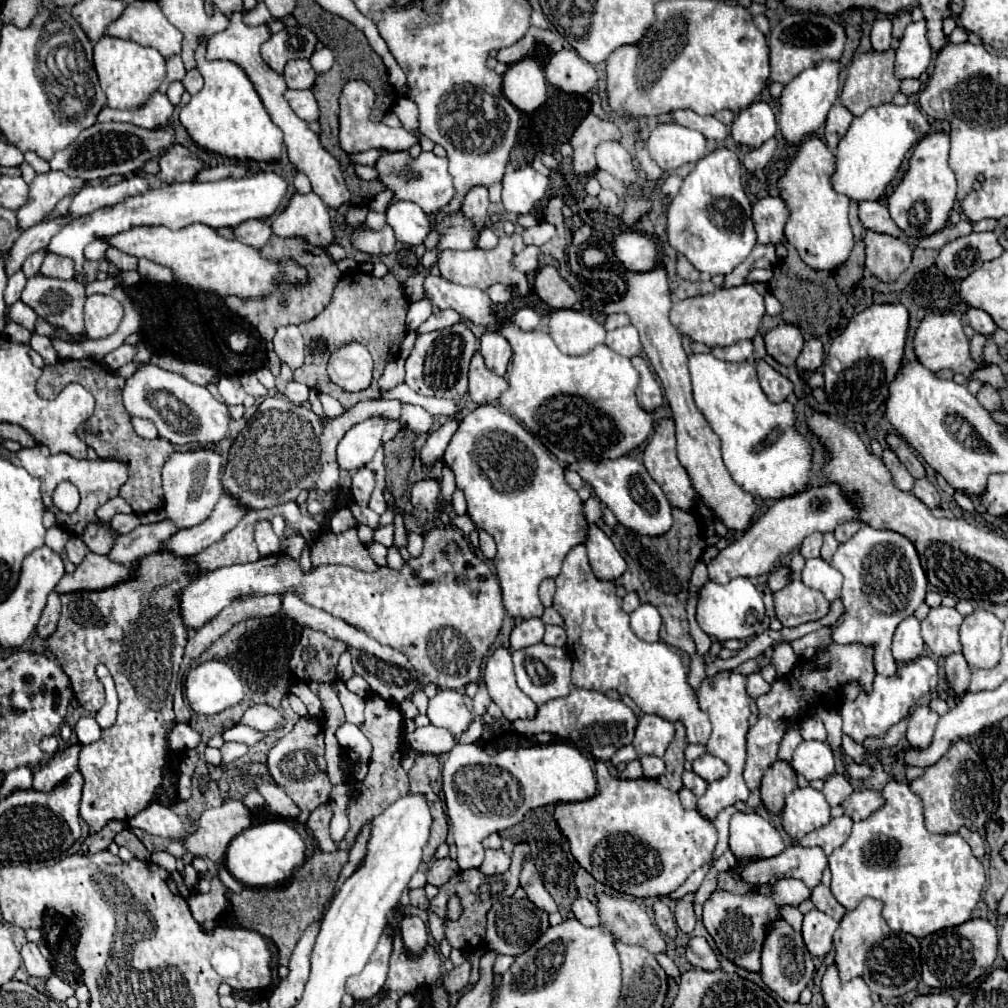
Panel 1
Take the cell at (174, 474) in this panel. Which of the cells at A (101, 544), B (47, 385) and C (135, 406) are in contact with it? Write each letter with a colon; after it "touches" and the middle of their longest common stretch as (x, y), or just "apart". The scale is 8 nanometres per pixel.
A: apart
B: touches (161, 479)
C: touches (200, 448)

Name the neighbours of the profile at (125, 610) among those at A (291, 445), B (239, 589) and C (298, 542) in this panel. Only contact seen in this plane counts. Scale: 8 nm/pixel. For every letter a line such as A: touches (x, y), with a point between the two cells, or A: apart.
A: touches (272, 506)
B: touches (178, 605)
C: touches (301, 535)

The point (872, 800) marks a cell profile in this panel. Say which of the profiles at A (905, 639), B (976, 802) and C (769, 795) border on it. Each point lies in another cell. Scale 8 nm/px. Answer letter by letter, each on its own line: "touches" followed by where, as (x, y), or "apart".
A: apart
B: apart
C: apart

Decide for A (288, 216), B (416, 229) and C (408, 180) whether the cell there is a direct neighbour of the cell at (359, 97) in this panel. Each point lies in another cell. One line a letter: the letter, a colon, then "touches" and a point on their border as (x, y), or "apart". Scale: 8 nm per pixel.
A: apart
B: apart
C: touches (396, 150)

